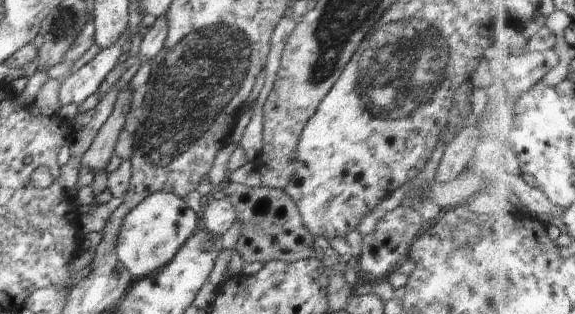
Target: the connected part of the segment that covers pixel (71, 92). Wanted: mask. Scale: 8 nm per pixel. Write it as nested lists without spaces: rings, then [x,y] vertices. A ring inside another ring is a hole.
[[[128,30],[125,35],[121,35],[121,38],[113,46],[108,49],[101,49],[90,62],[63,81],[57,96],[59,106],[65,106],[65,104],[77,104],[79,106],[91,94],[98,91],[97,88],[105,80],[105,76],[118,64],[117,60],[122,54],[121,49],[127,40],[127,32]]]

